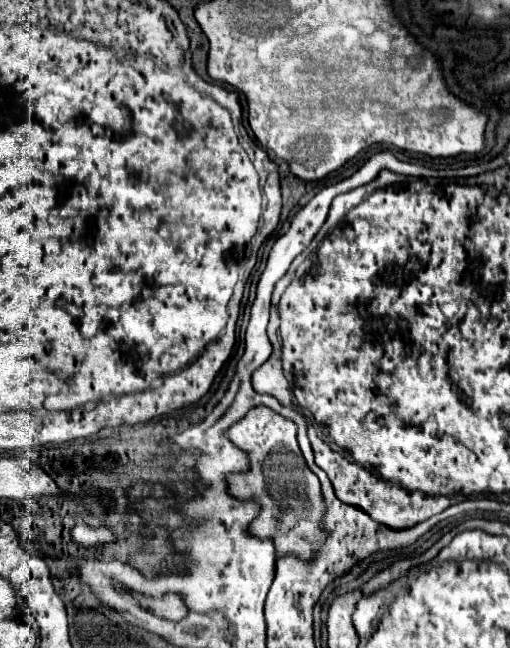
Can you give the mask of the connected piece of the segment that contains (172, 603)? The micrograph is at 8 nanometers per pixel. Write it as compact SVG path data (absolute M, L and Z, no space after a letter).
M166 596L162 600L150 600L150 598L140 598L140 602L156 616L160 618L168 618L168 620L182 620L186 616L186 606L182 604L182 600L178 596Z

